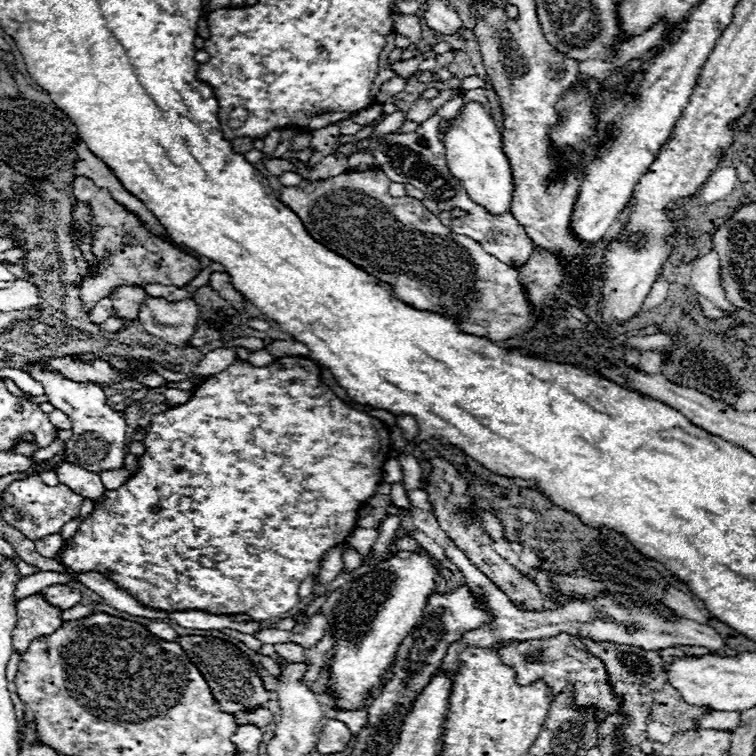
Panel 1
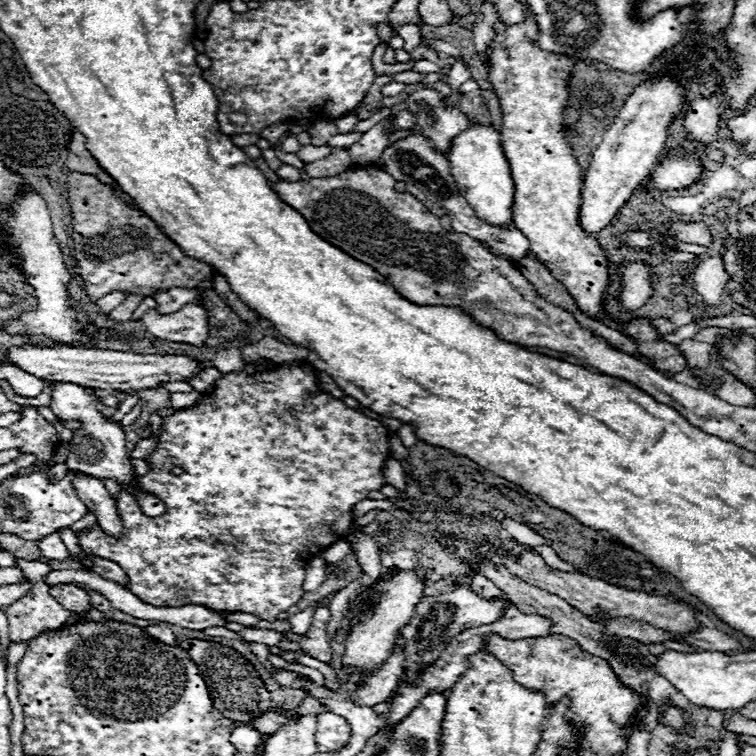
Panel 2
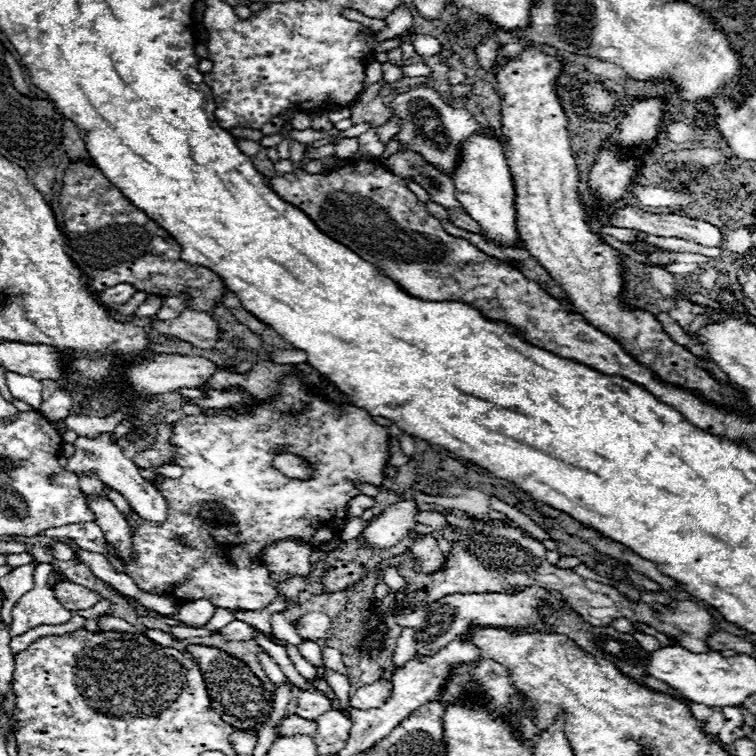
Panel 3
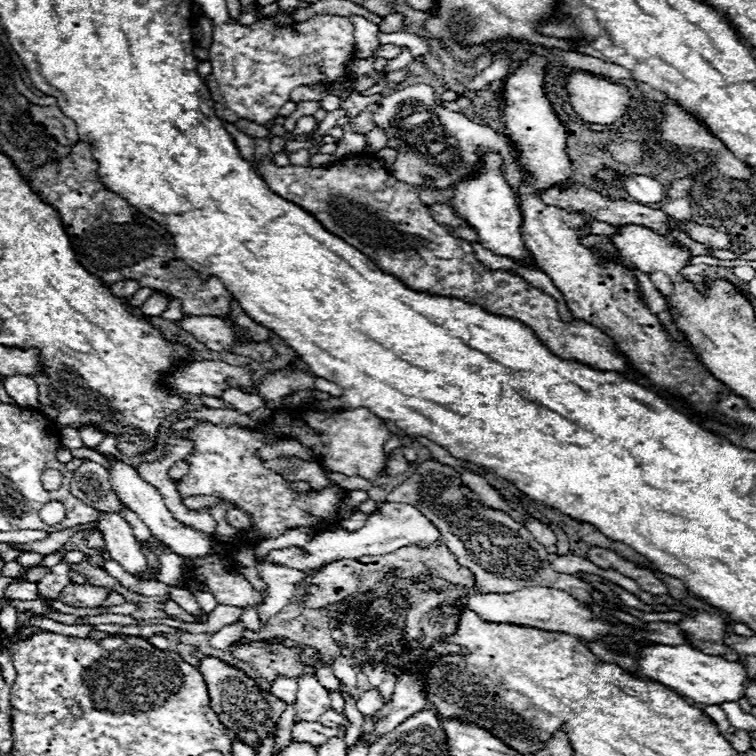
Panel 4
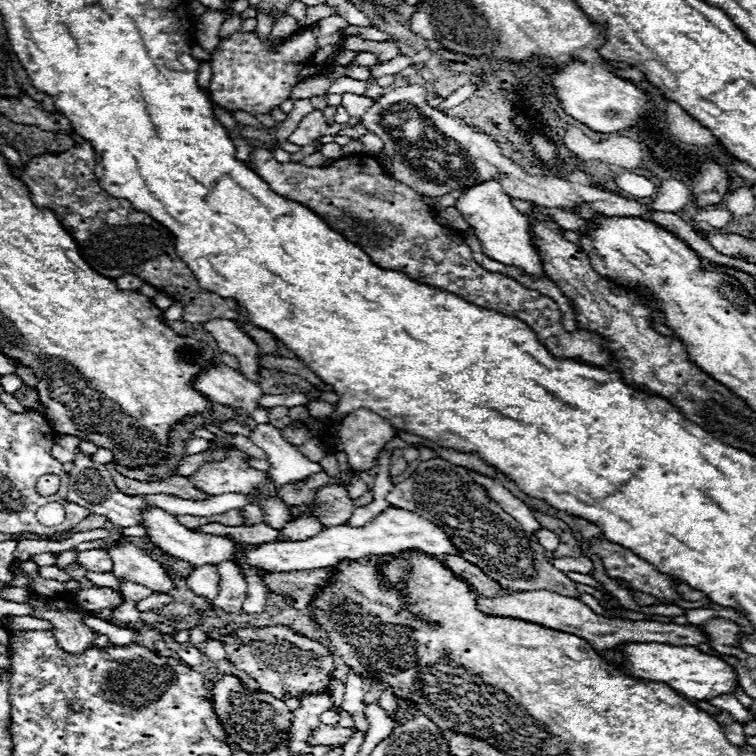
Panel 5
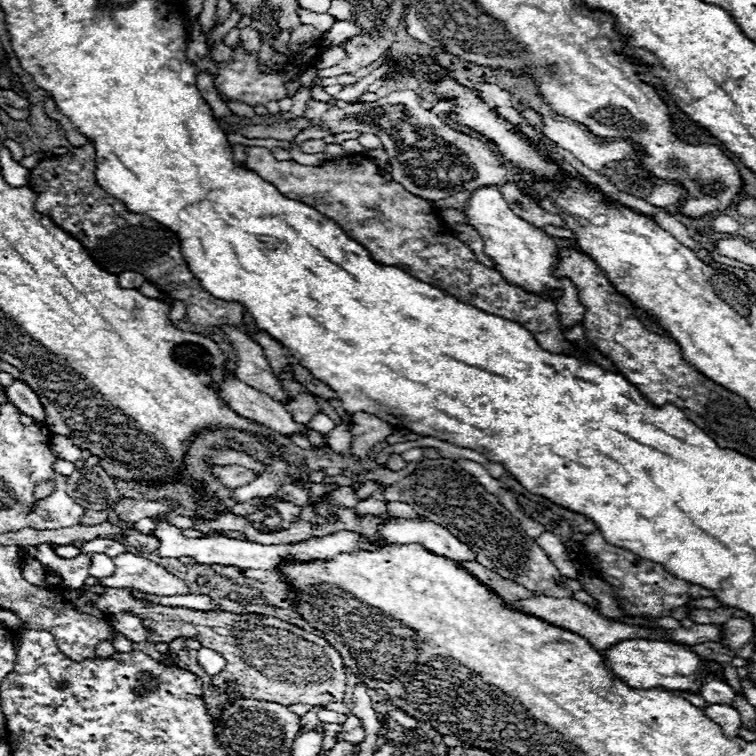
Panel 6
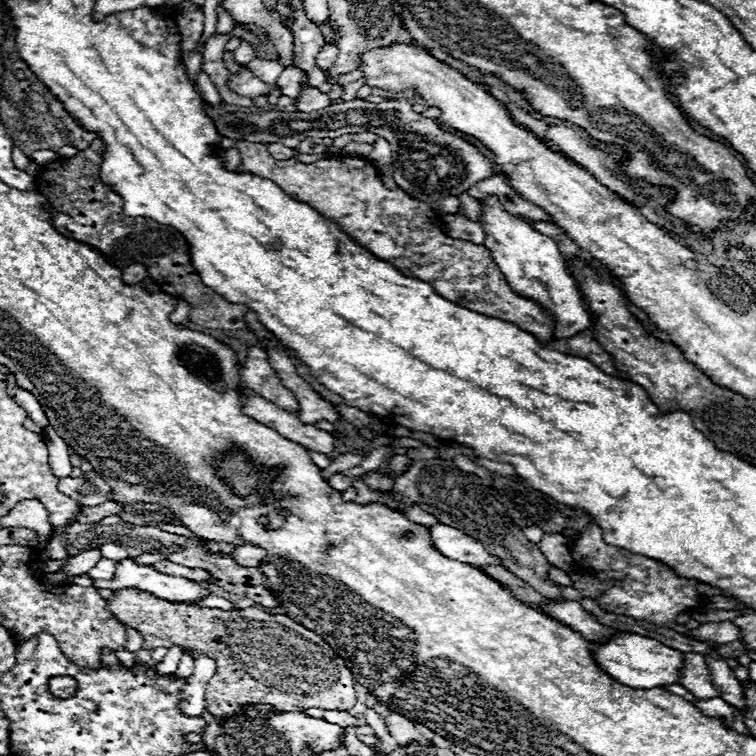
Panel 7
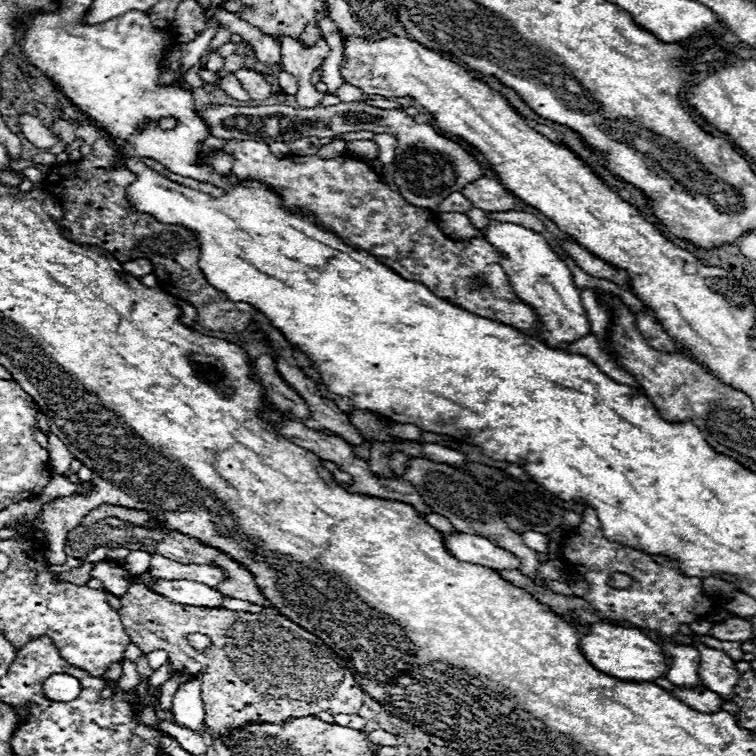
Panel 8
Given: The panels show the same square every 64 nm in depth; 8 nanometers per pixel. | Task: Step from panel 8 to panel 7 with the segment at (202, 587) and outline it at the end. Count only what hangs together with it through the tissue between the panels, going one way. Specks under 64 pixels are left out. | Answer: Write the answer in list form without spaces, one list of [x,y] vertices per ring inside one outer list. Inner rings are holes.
[[[132,558],[116,562],[116,578],[96,579],[93,580],[92,586],[110,590],[138,588],[172,602],[196,602],[210,596],[210,592],[206,588],[200,588],[198,582],[160,574],[152,566],[138,566]]]

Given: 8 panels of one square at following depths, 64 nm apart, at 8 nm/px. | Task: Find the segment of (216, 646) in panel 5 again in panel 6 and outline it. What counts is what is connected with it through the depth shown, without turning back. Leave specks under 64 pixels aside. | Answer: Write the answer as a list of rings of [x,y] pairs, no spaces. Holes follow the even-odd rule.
[[[200,648],[198,652],[194,652],[194,660],[198,662],[198,666],[208,674],[208,676],[214,676],[222,670],[222,658],[214,652],[214,650],[208,650],[208,648]]]

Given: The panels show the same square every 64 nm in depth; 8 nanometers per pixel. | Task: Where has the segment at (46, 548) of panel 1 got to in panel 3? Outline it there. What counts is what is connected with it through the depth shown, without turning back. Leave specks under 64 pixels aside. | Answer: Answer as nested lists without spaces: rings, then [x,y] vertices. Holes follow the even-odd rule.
[[[54,542],[52,546],[48,546],[50,550],[52,550],[52,554],[54,554],[54,558],[56,560],[60,560],[60,562],[66,562],[66,560],[74,560],[76,556],[74,556],[74,552],[68,548],[68,546],[64,546],[64,544],[60,544],[60,542]]]

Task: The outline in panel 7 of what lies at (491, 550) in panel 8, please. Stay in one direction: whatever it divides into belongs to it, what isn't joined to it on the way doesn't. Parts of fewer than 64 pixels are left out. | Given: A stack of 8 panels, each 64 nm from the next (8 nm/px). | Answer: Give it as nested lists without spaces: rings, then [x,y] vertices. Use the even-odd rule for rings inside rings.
[[[438,524],[438,526],[430,526],[430,534],[432,534],[434,546],[452,560],[460,560],[460,562],[474,564],[474,566],[500,564],[500,558],[490,556],[480,540],[466,536],[464,532],[456,530],[456,528]]]

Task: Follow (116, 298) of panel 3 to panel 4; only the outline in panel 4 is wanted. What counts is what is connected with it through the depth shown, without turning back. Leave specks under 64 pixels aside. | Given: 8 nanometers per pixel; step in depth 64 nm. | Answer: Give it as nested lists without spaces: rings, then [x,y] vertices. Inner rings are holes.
[[[120,280],[120,282],[116,282],[116,284],[112,284],[110,286],[112,288],[112,294],[116,294],[116,296],[126,296],[126,298],[130,298],[138,288],[140,288],[140,284],[136,282],[136,280]]]

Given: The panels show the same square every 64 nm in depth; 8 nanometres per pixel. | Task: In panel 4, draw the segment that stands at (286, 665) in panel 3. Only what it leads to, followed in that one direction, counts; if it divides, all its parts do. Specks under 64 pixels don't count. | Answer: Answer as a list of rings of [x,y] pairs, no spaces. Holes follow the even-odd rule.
[[[259,605],[243,608],[242,614],[240,616],[240,620],[248,629],[252,630],[253,632],[258,632],[260,628],[257,612],[258,608]]]

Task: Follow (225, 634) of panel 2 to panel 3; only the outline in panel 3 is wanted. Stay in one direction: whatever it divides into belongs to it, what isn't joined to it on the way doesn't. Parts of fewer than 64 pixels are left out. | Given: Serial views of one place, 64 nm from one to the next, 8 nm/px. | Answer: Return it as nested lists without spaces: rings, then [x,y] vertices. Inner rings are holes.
[[[169,626],[168,632],[174,635],[178,640],[196,636],[209,636],[218,634],[218,632],[204,632],[203,628],[188,628],[186,626]]]

